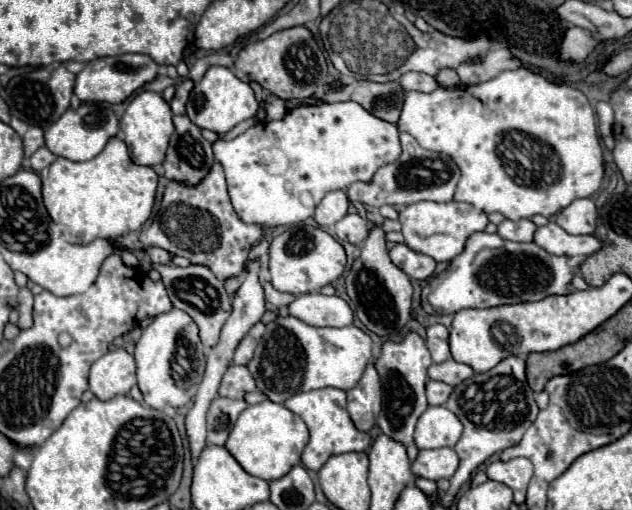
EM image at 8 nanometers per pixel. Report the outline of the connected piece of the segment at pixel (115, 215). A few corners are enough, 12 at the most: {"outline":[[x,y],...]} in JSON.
{"outline":[[119,138],[57,158],[45,208],[71,244],[119,238],[151,216],[155,170]]}

